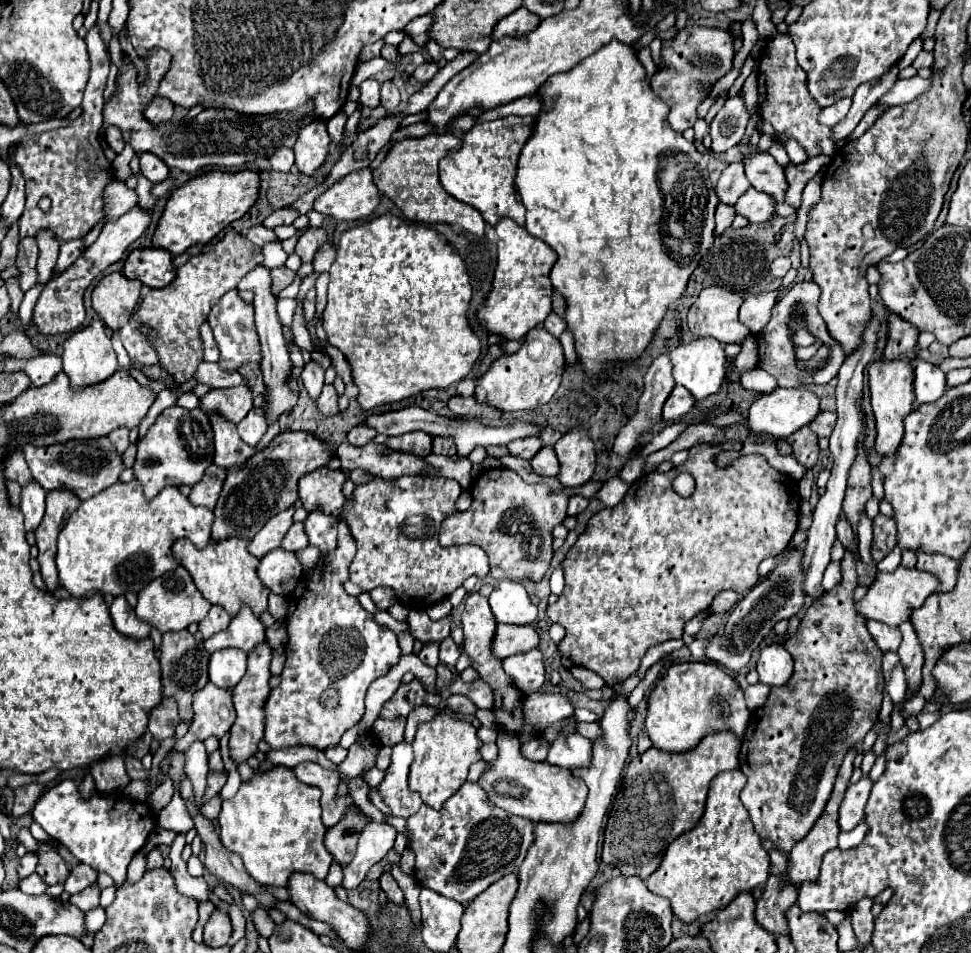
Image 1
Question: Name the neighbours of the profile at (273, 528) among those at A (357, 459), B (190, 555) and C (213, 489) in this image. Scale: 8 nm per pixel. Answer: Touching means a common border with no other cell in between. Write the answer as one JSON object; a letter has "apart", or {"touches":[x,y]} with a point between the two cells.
{"A":"apart","B":{"touches":[250,552]},"C":"apart"}

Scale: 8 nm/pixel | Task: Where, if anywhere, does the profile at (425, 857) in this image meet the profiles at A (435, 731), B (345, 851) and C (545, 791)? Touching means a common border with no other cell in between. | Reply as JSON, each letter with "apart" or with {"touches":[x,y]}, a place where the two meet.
{"A":{"touches":[446,800]},"B":"apart","C":{"touches":[501,807]}}

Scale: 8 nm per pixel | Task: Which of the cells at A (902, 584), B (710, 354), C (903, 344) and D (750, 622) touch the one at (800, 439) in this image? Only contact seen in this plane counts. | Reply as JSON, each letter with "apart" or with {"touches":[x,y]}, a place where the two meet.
{"A":"apart","B":"apart","C":"apart","D":"apart"}

